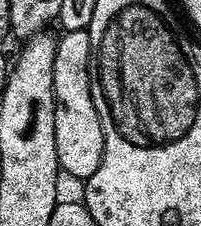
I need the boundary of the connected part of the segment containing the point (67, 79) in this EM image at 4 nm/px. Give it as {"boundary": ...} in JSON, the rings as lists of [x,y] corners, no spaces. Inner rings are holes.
{"boundary":[[[66,31],[57,39],[55,69],[53,70],[53,92],[55,93],[55,149],[59,157],[59,168],[73,179],[84,181],[99,169],[105,138],[95,101],[91,101],[91,77],[89,76],[89,54],[91,41],[88,31]]]}

